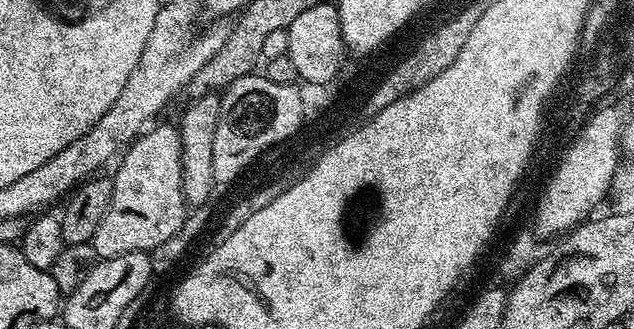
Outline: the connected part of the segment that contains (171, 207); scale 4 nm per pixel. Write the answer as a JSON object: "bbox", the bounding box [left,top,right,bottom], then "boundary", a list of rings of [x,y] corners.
{"bbox":[91,123,189,260],"boundary":[[[174,123],[159,124],[148,127],[131,144],[131,147],[122,153],[118,161],[119,169],[111,180],[113,198],[109,202],[109,210],[105,210],[105,218],[101,218],[101,226],[97,226],[97,234],[93,234],[91,245],[95,247],[95,255],[99,260],[117,258],[121,254],[130,252],[151,251],[177,234],[183,220],[189,213],[187,199],[183,197],[181,186],[181,138],[178,127]]]}

